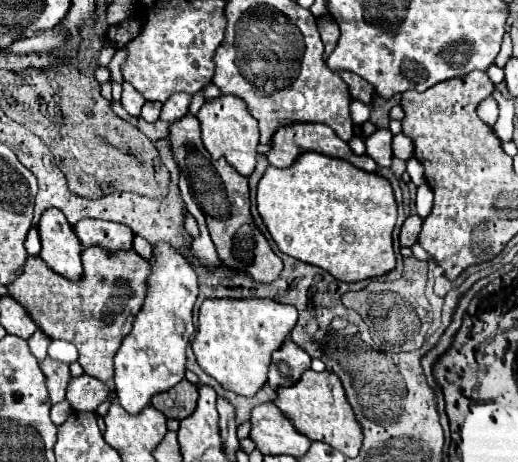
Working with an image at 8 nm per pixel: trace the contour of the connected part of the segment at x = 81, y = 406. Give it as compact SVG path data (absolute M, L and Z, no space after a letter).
M87 374L71 378L67 386L67 400L71 408L79 412L95 412L97 406L105 402L109 396L111 396L111 388L105 382L95 380L93 376Z

